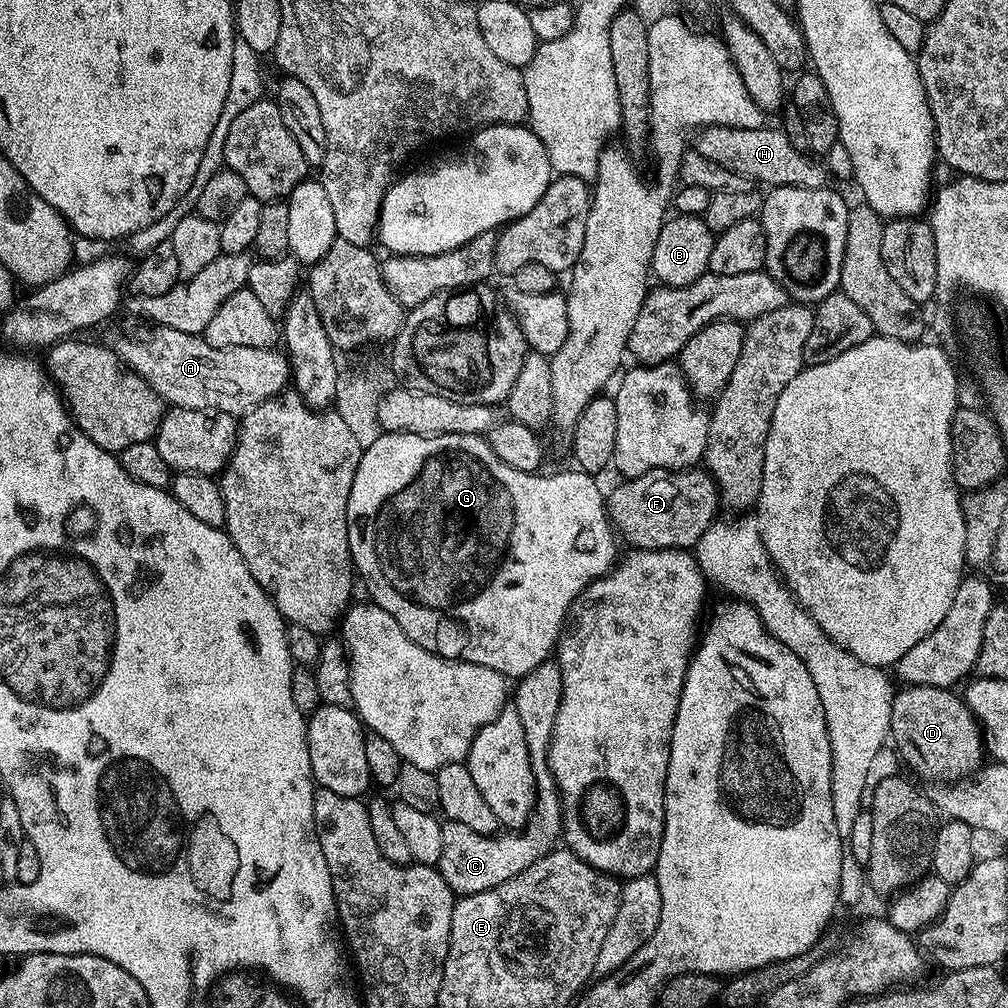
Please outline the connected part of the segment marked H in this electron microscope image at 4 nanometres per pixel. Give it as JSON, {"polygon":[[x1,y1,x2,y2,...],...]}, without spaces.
{"polygon":[[711,124,709,128,699,129,695,136,694,151,702,154,702,158,710,158,710,162,718,162,718,166,726,166,726,170,734,170,734,174,742,174,757,185,768,184,769,189,829,187,828,169,808,152,796,150,779,127,735,128]]}

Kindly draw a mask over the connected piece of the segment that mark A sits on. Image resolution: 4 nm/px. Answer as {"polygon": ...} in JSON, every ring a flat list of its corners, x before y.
{"polygon":[[157,327,155,331,153,336,145,340,120,336,114,343,114,350,128,367,133,368,160,395,165,405,199,412,224,412,228,416,240,418,289,387,287,355,283,351,276,352,275,347,215,348,200,334,186,334,182,330,162,327]]}

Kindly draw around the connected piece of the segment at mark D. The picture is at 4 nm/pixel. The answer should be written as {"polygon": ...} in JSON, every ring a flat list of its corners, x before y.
{"polygon":[[904,686,892,697,892,731,894,747,903,763,908,764,928,782,951,782,971,777,981,767,980,755,986,749,982,739,982,729,967,704,952,688,934,686]]}

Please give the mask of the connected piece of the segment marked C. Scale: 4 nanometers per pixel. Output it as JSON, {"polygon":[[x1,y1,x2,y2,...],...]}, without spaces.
{"polygon":[[549,658,541,662,537,668,530,670,530,674,519,677,514,695,511,697,511,707,518,710,518,718,522,718,522,730,526,730,526,746,530,750,530,762,536,779,536,809,532,811,532,817,528,819,523,828,516,830,504,830,499,835,486,835,475,833,462,822,448,820,441,823,442,830,442,858,438,865,442,878,451,886,457,897,473,896,482,890,490,890,526,870,534,862,541,860,546,853,553,851,561,843,564,831,564,808,560,805,560,791,556,789,556,783,552,777,552,771,548,765,548,751,554,734,554,718,558,718,558,706,562,702,562,674,560,665,555,659]]}

